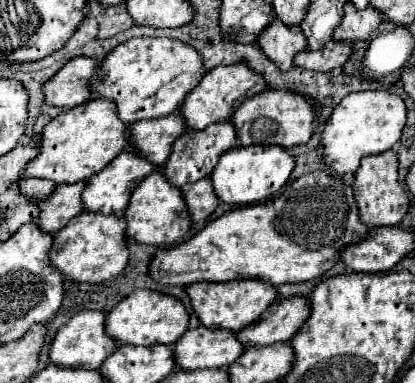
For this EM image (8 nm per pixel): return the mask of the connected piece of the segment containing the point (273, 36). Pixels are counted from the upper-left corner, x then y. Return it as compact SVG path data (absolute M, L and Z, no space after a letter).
M274 18L266 30L262 30L258 44L262 44L264 54L280 68L290 70L292 60L298 52L308 48L308 42L300 30L300 26L286 26L282 20Z

